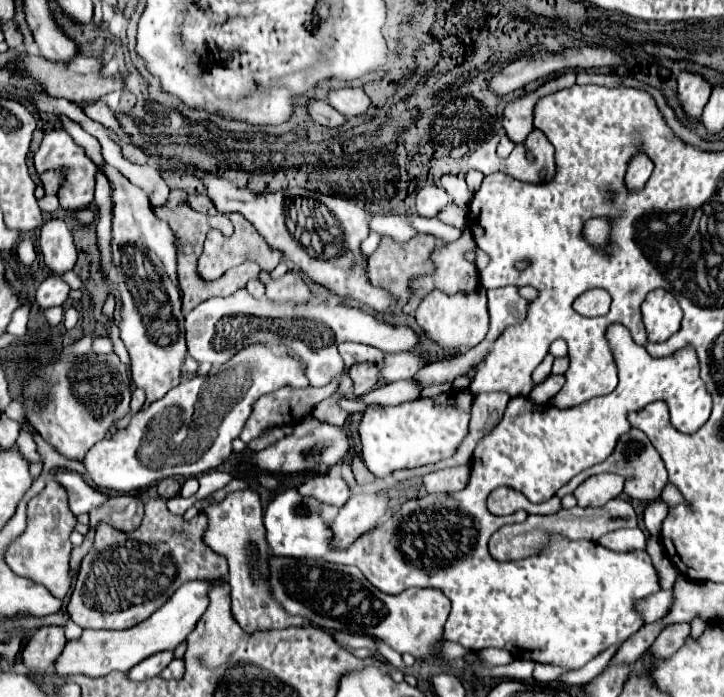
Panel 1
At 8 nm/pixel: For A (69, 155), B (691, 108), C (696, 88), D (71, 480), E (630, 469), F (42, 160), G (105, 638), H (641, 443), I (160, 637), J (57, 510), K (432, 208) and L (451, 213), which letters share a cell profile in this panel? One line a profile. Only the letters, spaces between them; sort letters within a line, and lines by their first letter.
A F
B C
D
E H
G I
J
K
L

